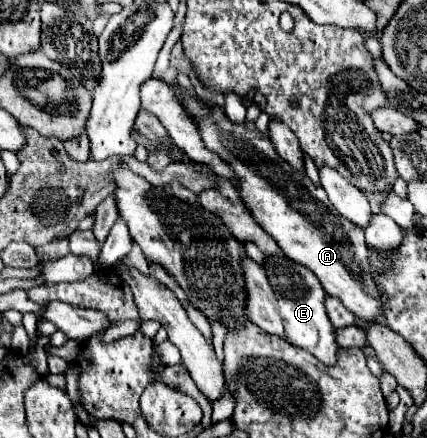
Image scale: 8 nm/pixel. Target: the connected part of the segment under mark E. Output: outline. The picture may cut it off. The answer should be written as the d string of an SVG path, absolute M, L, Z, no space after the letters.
M267 258L265 268L269 282L273 284L273 290L277 292L287 342L311 352L325 366L333 366L337 362L337 350L339 350L339 344L335 340L337 328L331 324L325 312L325 290L317 280L317 276L297 262L291 264L289 258Z

